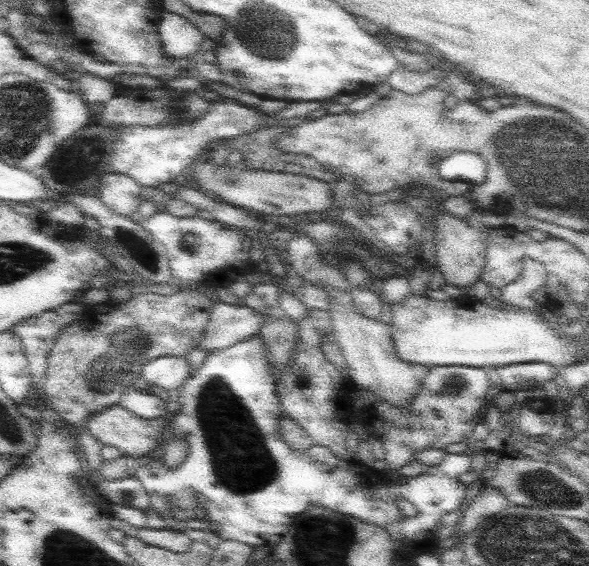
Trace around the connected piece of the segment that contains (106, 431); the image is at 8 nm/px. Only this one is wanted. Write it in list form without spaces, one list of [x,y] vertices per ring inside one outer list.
[[[118,403],[95,413],[90,419],[87,419],[87,428],[103,445],[114,446],[120,450],[122,455],[137,458],[148,456],[158,448],[160,442],[166,441],[162,436],[165,423],[164,416],[147,420],[124,409]]]

